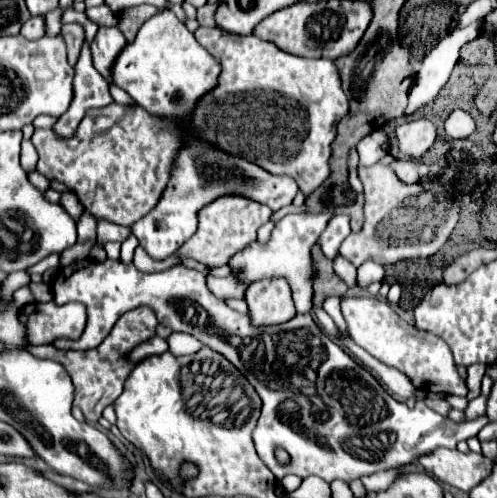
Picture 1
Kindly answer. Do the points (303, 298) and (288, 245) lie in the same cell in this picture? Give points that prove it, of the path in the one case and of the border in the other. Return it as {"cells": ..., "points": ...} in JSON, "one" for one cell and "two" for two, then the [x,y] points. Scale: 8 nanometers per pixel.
{"cells":"one","points":[[292,272]]}

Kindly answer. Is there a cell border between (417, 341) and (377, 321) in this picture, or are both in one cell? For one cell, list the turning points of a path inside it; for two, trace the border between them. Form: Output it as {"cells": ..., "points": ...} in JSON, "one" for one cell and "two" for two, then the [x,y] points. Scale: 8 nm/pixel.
{"cells":"one","points":[[393,340]]}

